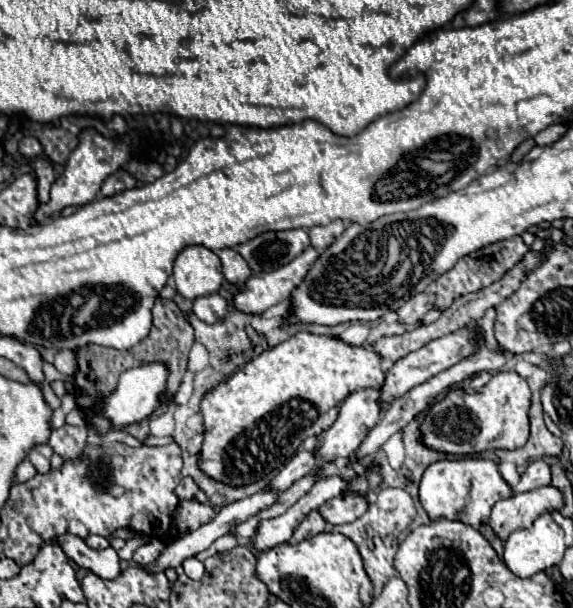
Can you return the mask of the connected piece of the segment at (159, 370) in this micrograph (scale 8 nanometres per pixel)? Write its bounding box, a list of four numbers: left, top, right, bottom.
[100,363,168,429]

